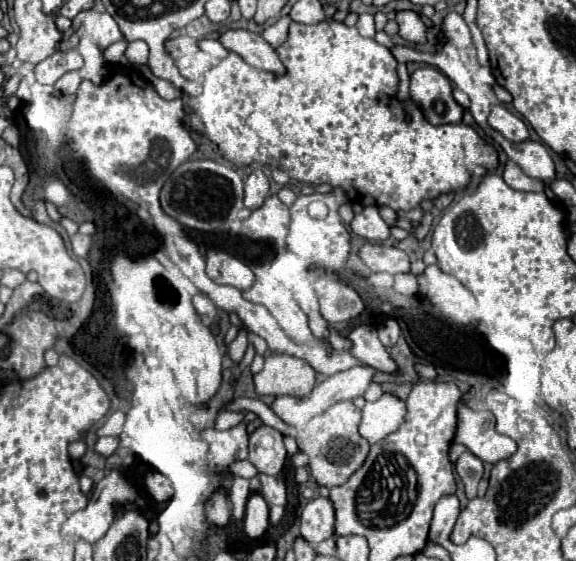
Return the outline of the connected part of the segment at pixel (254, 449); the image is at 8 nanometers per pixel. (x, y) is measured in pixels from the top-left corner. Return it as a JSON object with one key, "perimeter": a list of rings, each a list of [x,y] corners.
{"perimeter":[[[260,426],[250,434],[248,460],[258,468],[260,474],[276,476],[286,460],[286,448],[282,434],[270,426]]]}

